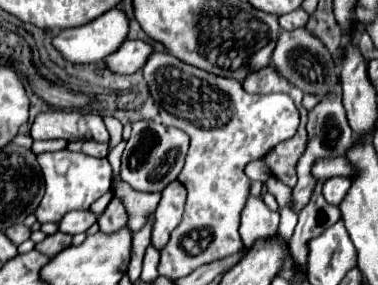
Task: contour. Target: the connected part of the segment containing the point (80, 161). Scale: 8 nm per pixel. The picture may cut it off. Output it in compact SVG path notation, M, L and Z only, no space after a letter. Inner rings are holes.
M58 150L58 152L46 152L38 156L38 164L44 174L46 194L36 208L38 222L60 222L64 214L72 210L88 210L102 194L106 194L112 188L112 170L110 162L106 158L94 158L86 156L82 152L70 152L70 150Z

